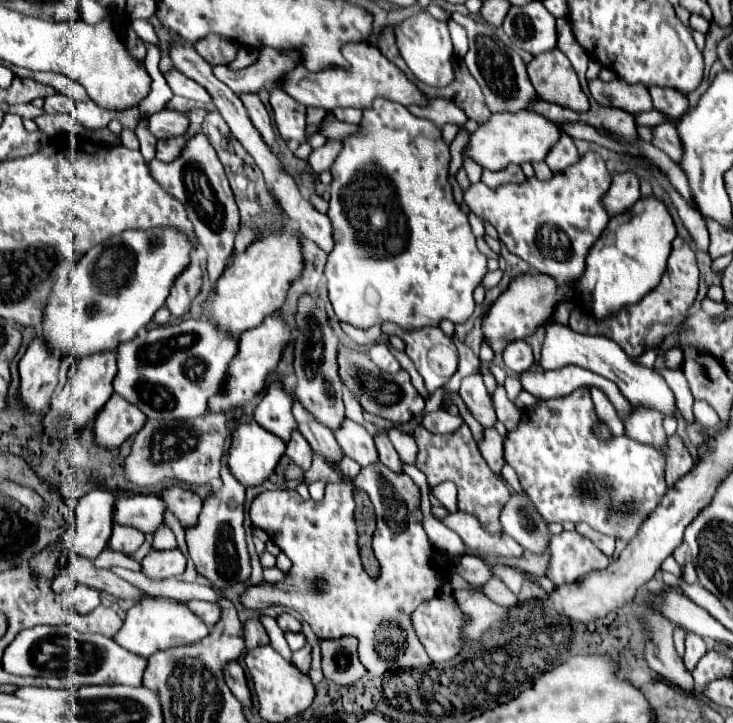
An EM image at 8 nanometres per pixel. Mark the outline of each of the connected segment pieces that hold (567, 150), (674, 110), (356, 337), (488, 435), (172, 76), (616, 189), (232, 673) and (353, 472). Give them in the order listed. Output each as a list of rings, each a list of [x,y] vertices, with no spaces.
[[[561,133],[559,141],[549,149],[549,153],[545,157],[545,163],[553,171],[563,171],[565,167],[573,165],[575,159],[579,159],[579,153],[577,153],[577,147],[575,147],[573,139],[567,133]]]
[[[651,87],[649,93],[651,93],[651,99],[653,99],[653,107],[659,113],[667,115],[669,119],[673,119],[673,121],[677,121],[687,111],[687,107],[689,107],[687,97],[679,95],[677,91],[661,89],[661,87]]]
[[[347,323],[341,325],[343,331],[357,343],[357,345],[373,345],[379,341],[381,337],[381,327],[375,325],[375,327],[369,327],[369,329],[357,329],[357,327],[351,327]]]
[[[483,427],[483,437],[477,443],[483,459],[487,465],[499,475],[503,467],[503,437],[497,433],[495,427]]]
[[[171,69],[167,73],[163,73],[167,85],[171,87],[171,91],[175,95],[181,95],[181,97],[187,97],[187,99],[195,99],[195,101],[203,101],[203,103],[211,103],[211,97],[207,95],[207,91],[203,87],[199,87],[199,83],[183,77],[179,71]]]
[[[631,171],[617,173],[613,177],[611,189],[603,197],[603,205],[607,207],[607,213],[613,217],[613,215],[619,215],[625,209],[629,209],[639,197],[641,197],[639,177],[635,173],[631,173]]]
[[[229,663],[225,667],[225,683],[229,685],[229,689],[237,695],[237,699],[245,705],[245,707],[251,707],[251,691],[247,687],[247,679],[245,679],[245,673],[241,669],[239,663]]]
[[[343,457],[343,459],[341,459],[339,469],[341,469],[341,473],[343,473],[345,477],[357,477],[357,475],[359,475],[359,471],[361,471],[361,467],[359,467],[353,459],[347,459],[347,457]]]

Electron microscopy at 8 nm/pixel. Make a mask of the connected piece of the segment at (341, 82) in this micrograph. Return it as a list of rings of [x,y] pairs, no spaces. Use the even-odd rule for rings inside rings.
[[[348,42],[342,46],[342,54],[349,63],[349,67],[327,67],[323,71],[311,73],[301,63],[295,65],[293,71],[285,73],[279,79],[279,87],[291,95],[295,101],[305,103],[307,107],[323,107],[327,111],[335,107],[357,107],[367,109],[371,107],[373,99],[385,97],[397,103],[407,105],[427,105],[427,97],[405,77],[401,69],[397,69],[377,47],[368,42]]]

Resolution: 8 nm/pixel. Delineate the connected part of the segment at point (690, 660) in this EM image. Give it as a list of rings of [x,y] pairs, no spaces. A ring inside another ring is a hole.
[[[687,633],[687,641],[685,641],[685,655],[683,655],[683,661],[685,661],[685,667],[689,671],[695,669],[695,665],[699,663],[699,659],[707,653],[707,643],[703,639],[699,639],[699,635],[695,633]]]

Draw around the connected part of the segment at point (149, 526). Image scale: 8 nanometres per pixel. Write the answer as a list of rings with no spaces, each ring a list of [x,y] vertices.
[[[157,493],[147,495],[123,495],[115,505],[115,523],[129,523],[139,527],[143,533],[153,533],[167,511],[167,503]]]

